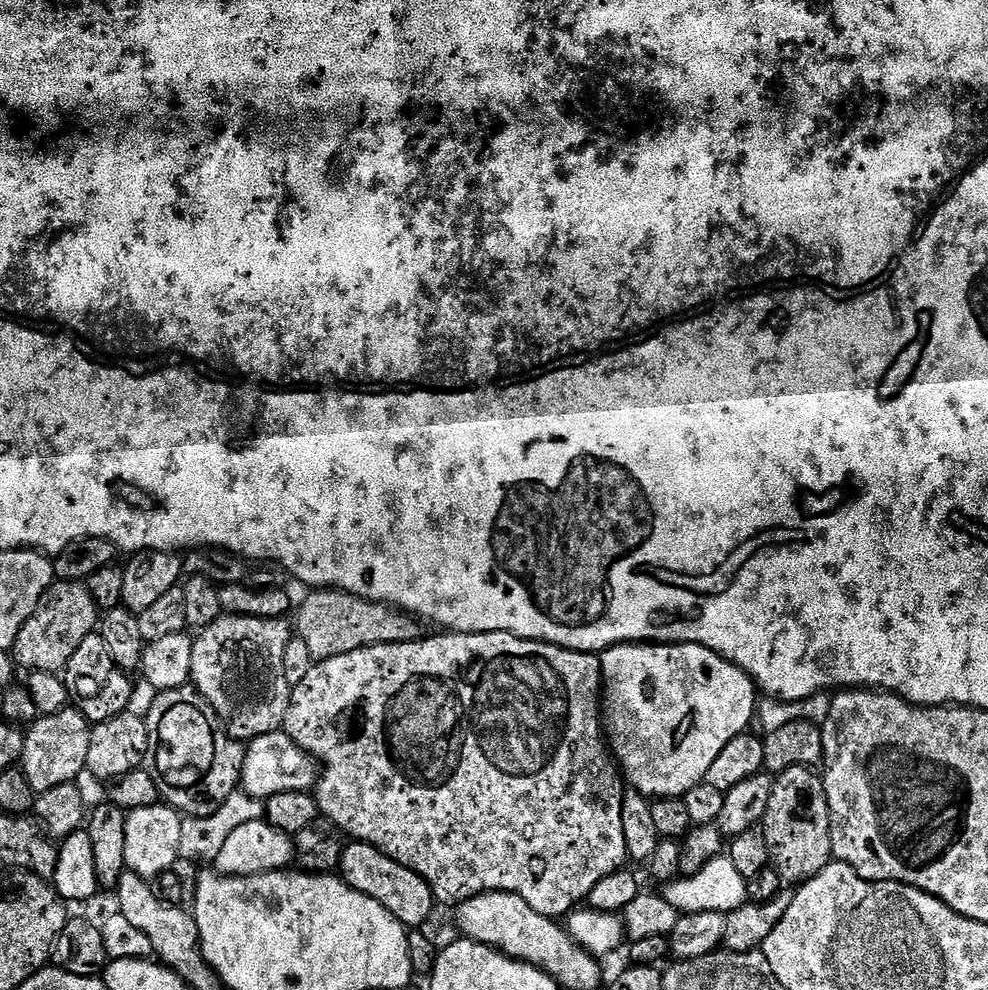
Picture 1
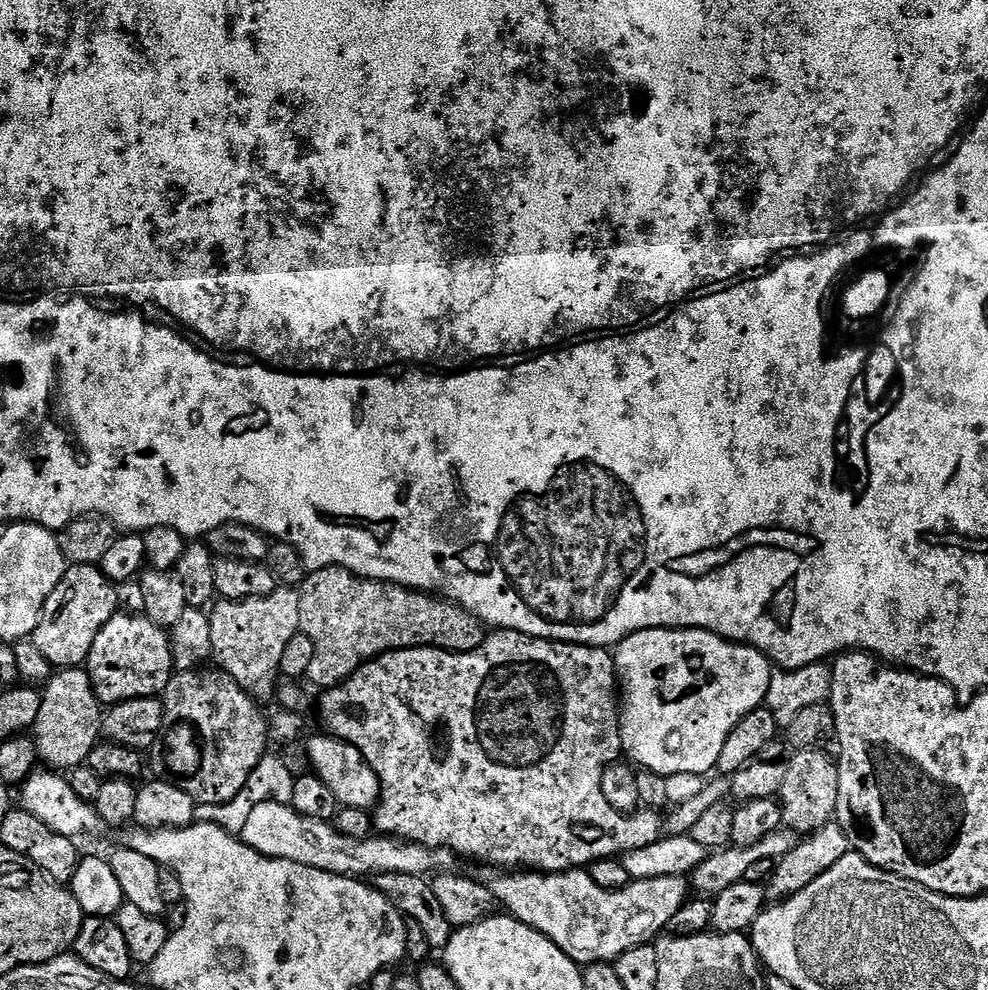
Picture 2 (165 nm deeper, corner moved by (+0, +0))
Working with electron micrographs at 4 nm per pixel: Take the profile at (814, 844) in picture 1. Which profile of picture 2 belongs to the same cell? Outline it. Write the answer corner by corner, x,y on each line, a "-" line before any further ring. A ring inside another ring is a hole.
805,748
793,751
787,766
786,778
782,778
778,793
783,827
795,834
811,834
822,826
833,823
838,802
836,760
828,757
824,750

